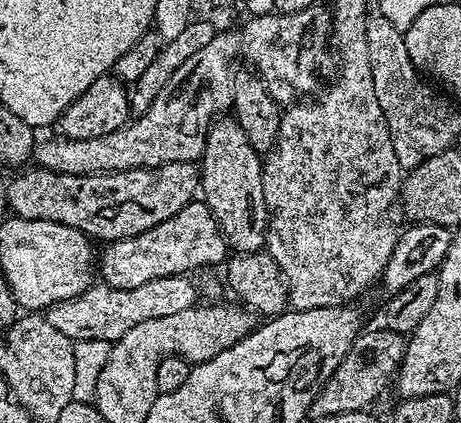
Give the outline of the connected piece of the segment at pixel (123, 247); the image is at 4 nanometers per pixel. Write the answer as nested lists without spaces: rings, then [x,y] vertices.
[[[198,198],[191,200],[184,210],[172,214],[172,218],[152,226],[152,230],[144,230],[144,234],[132,238],[111,240],[103,248],[106,249],[100,252],[100,280],[116,290],[136,290],[136,286],[144,286],[144,282],[156,278],[194,274],[197,268],[221,265],[228,256],[226,235],[210,207]]]

